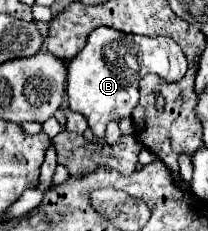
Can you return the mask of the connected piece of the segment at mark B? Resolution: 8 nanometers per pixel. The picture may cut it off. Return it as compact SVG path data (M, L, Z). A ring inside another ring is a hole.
M98 26L90 32L86 46L68 64L68 106L84 114L90 130L102 138L110 120L130 116L138 104L138 82L146 74L160 74L166 82L178 82L186 74L186 68L186 58L172 38L148 38Z

